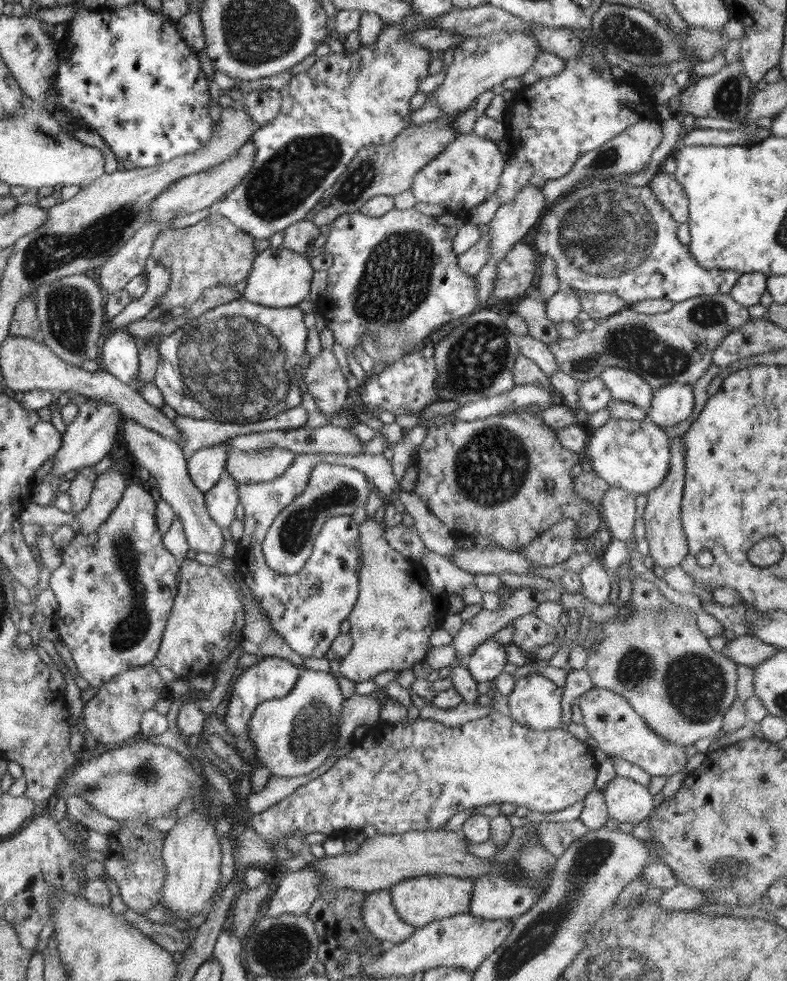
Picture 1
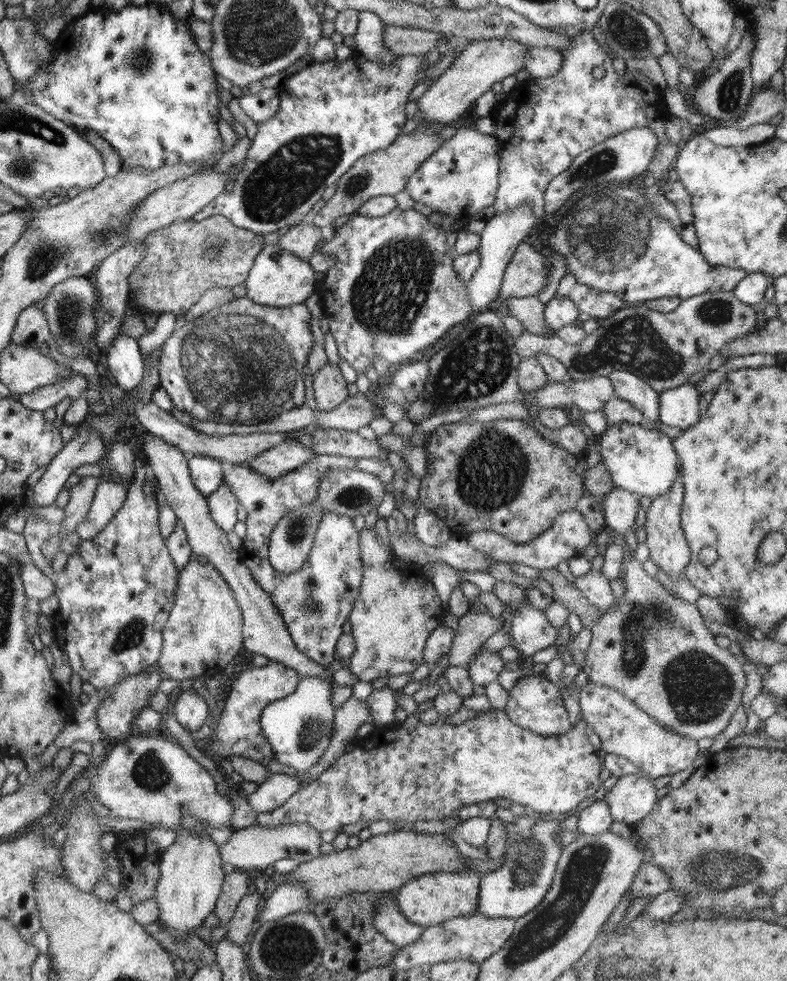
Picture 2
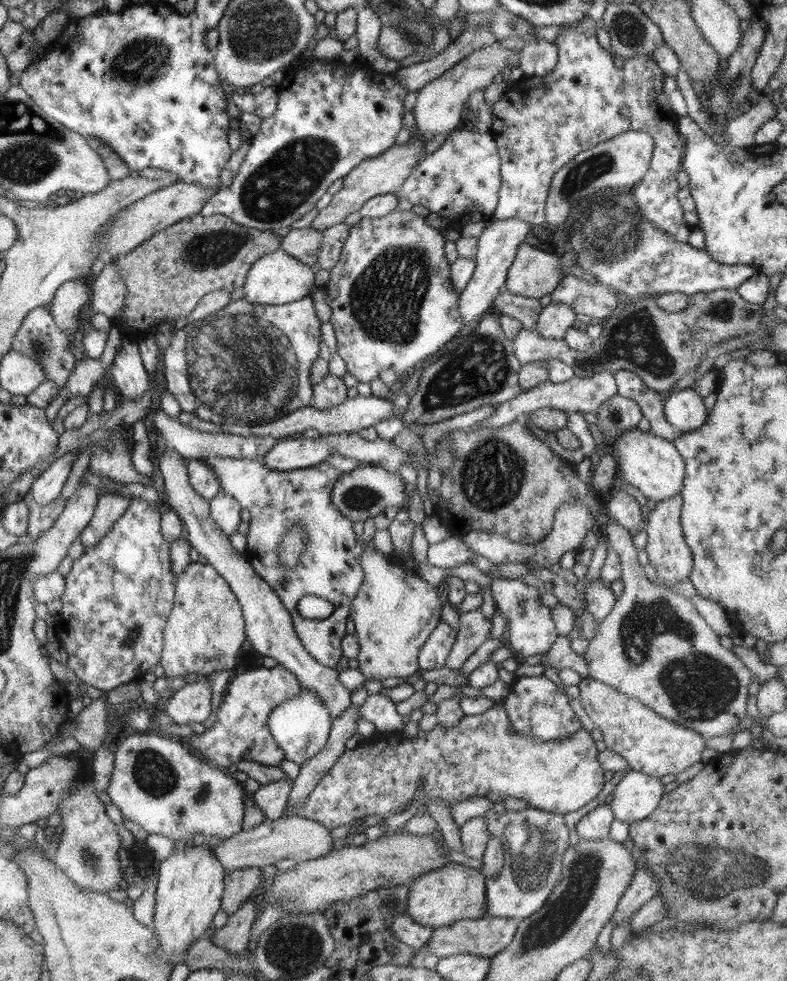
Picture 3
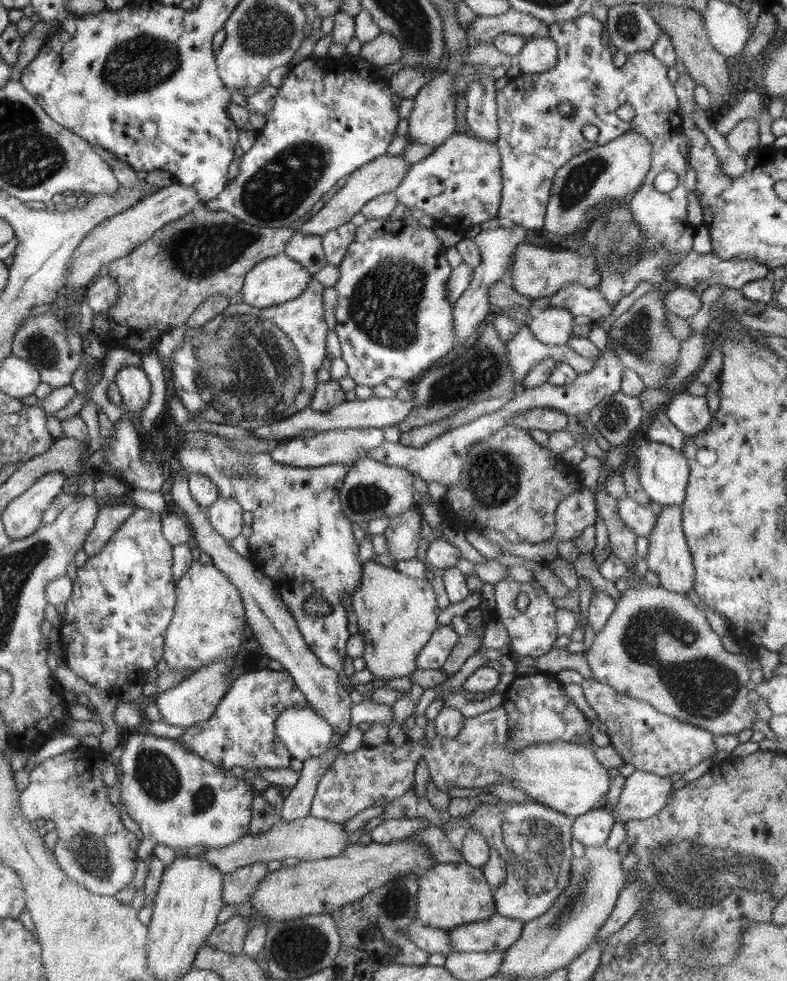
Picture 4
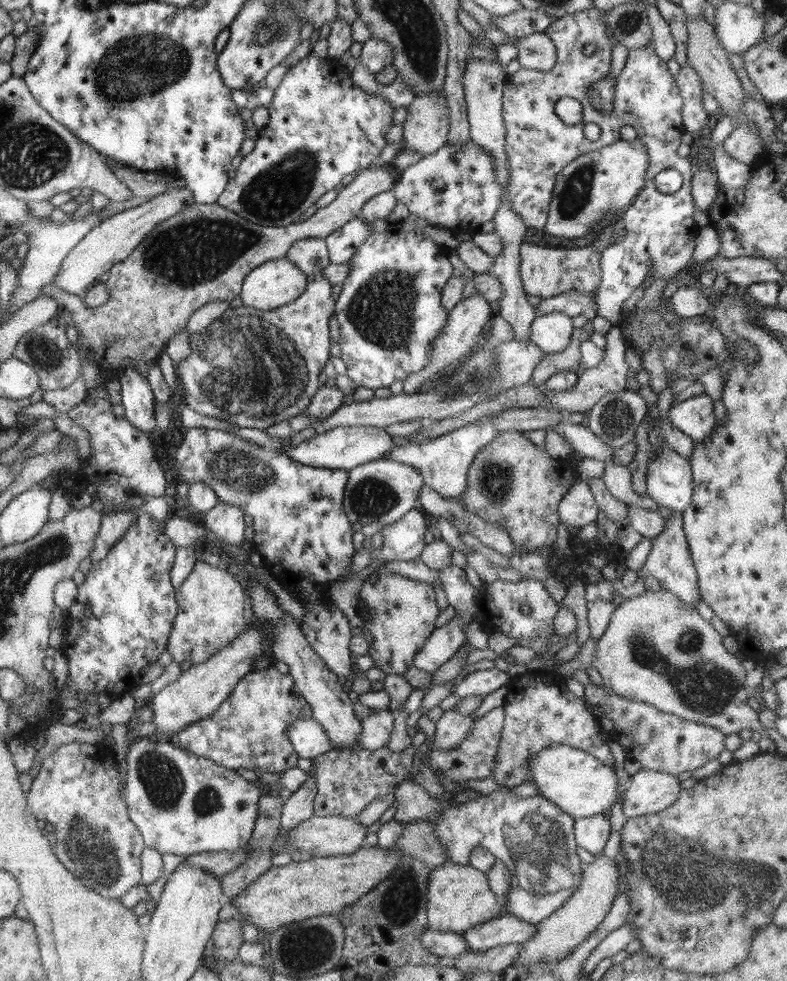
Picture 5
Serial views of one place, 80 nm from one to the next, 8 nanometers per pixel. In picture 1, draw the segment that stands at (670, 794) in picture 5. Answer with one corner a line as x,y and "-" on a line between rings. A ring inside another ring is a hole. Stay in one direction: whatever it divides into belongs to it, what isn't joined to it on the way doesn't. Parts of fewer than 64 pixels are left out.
615,776
602,790
607,813
618,823
636,825
643,822
654,810
653,795
648,787
631,778

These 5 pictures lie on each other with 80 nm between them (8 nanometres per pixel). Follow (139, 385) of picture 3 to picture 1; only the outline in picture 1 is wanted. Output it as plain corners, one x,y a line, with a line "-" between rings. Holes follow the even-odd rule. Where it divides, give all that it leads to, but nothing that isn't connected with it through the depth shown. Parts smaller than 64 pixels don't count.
121,329
105,333
107,335
101,341
101,354
106,370
126,384
134,382
139,374
139,349
134,337

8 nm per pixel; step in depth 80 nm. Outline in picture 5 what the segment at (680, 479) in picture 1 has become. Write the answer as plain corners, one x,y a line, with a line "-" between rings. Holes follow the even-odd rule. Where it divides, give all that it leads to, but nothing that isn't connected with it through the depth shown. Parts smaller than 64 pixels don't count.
672,512
672,518
666,520
666,528
660,536
651,540
652,550
644,564
646,574
652,574
659,580
662,589
676,595
685,605
695,607
701,599
698,586
697,571
692,563
688,541
683,530
683,517
678,512

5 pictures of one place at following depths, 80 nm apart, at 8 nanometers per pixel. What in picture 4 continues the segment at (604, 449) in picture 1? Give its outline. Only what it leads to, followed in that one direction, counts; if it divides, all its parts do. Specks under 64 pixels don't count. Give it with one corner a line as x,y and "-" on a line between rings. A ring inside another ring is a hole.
635,435
628,440
630,456
637,460
638,478
650,502
662,506
682,507
686,502
686,488
688,488
689,468
686,457
682,452
664,443
651,441
642,435

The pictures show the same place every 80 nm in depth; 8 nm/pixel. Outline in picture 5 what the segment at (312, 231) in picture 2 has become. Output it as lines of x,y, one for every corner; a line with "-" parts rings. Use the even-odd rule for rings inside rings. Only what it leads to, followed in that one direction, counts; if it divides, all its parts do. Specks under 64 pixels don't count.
318,237
299,238
291,244
286,257
307,276
324,270
329,263
326,241

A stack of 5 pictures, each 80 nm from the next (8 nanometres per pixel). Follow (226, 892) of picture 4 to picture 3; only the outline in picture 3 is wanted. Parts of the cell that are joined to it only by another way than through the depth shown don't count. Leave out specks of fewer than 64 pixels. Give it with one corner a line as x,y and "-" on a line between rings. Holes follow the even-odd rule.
248,867
225,873
221,908
228,915
234,914
248,898
254,898
263,882
260,868

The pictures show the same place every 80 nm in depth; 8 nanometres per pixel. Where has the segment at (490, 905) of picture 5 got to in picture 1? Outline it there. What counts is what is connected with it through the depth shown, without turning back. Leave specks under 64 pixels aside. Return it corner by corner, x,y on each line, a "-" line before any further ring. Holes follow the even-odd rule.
424,875
404,879
389,888
392,904
398,916
415,928
448,918
460,913
468,913
475,881
450,875

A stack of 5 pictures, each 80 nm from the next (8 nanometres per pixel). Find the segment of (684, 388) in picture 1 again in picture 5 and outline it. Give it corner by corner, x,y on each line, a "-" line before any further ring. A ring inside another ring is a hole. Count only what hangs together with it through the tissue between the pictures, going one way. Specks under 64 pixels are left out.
706,394
688,398
670,407
668,420
692,440
702,442
717,423
713,403

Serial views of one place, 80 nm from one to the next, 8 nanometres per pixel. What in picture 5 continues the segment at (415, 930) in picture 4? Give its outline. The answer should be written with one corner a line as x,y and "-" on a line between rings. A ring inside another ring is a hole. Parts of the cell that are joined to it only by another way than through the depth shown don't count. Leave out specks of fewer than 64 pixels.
424,929
419,939
424,948
427,948
432,954
438,957
449,956
455,959
461,954
472,951
460,933

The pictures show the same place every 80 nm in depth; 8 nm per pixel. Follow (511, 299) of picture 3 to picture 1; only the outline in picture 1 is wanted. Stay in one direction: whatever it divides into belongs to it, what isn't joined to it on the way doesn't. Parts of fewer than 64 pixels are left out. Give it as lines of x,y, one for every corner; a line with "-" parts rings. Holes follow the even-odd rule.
530,293
514,301
514,312
518,313
528,325
529,335
544,344
559,340
555,324
546,316
545,303

